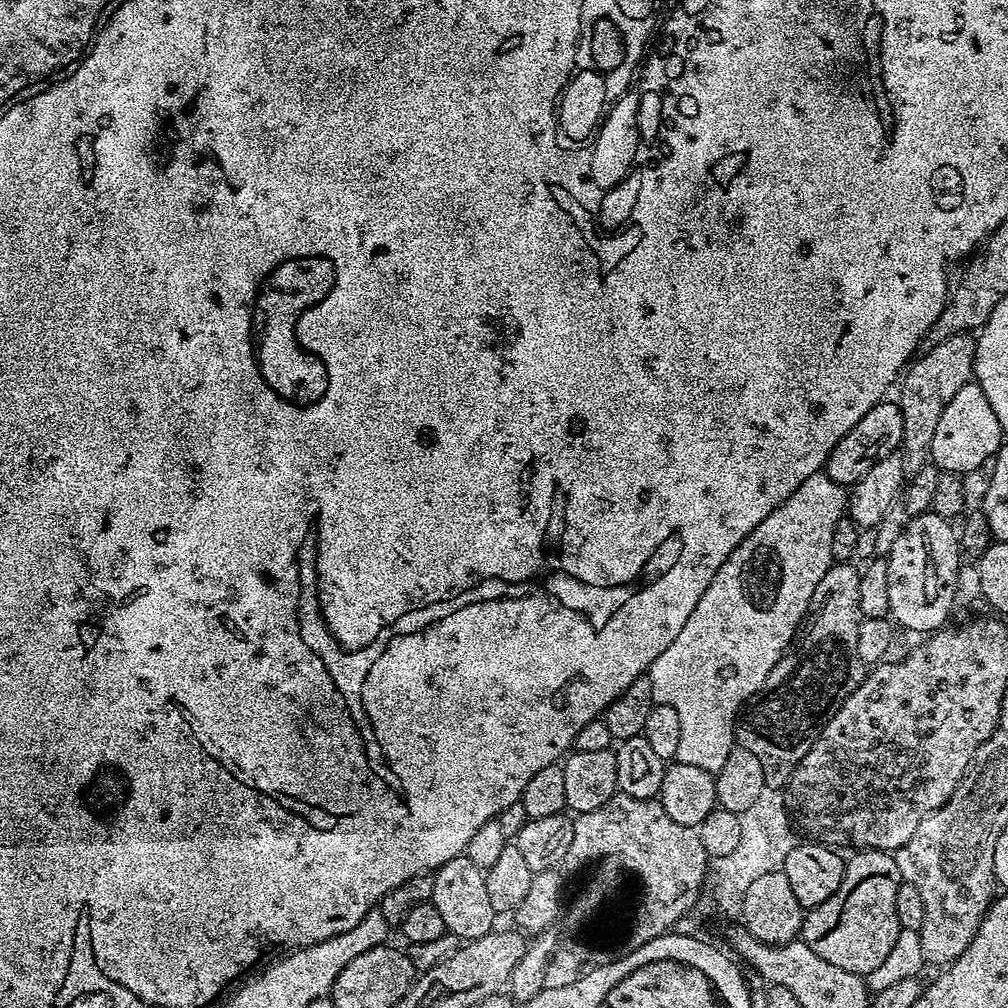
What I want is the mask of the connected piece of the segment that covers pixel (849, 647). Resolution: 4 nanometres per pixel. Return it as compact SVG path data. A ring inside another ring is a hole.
M836 562L822 574L794 647L770 670L766 682L744 705L736 721L736 744L762 762L765 789L783 789L787 785L826 722L864 681L866 665L858 658L860 572L854 565Z

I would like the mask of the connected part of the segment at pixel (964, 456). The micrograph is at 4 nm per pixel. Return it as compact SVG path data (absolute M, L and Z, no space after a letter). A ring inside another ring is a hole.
M969 382L962 386L958 394L947 403L942 418L935 428L931 463L942 472L965 474L989 463L996 455L1002 443L1002 433L998 418L994 418L994 409L982 394L979 384Z

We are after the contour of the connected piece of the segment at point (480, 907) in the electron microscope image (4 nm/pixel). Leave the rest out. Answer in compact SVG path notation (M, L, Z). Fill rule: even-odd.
M467 854L450 858L433 875L433 896L430 903L442 917L444 931L457 935L464 942L477 940L490 934L497 927L498 914L490 902L490 893L486 891L485 869L474 866Z

